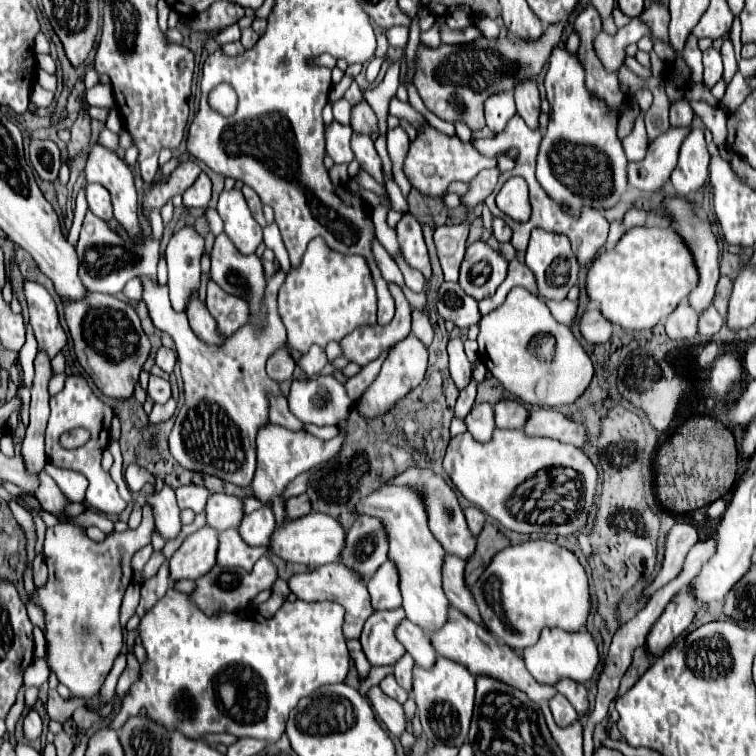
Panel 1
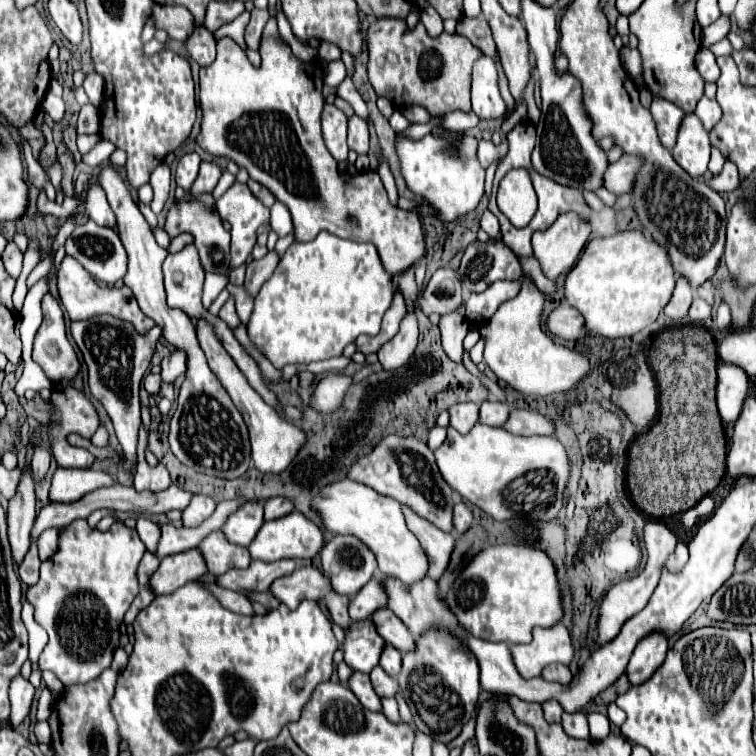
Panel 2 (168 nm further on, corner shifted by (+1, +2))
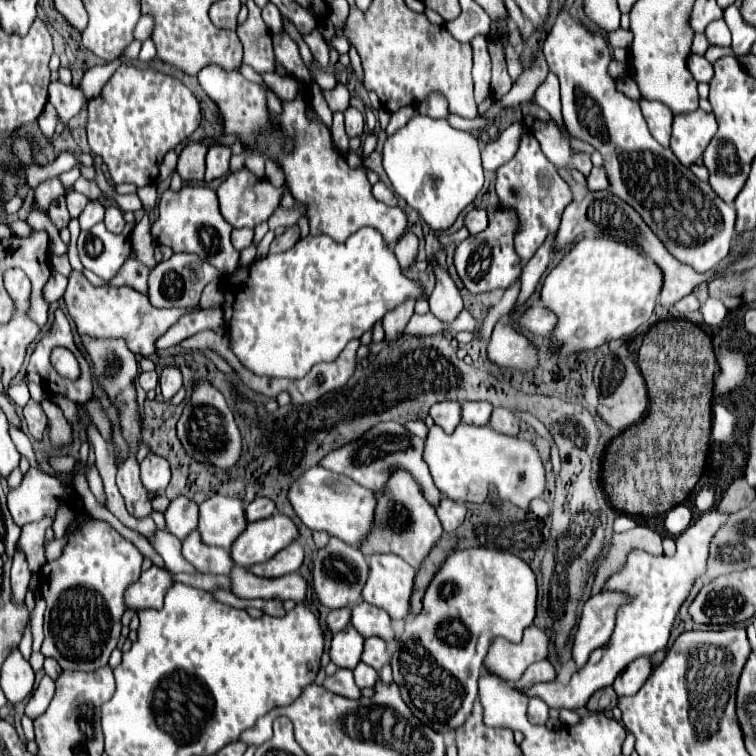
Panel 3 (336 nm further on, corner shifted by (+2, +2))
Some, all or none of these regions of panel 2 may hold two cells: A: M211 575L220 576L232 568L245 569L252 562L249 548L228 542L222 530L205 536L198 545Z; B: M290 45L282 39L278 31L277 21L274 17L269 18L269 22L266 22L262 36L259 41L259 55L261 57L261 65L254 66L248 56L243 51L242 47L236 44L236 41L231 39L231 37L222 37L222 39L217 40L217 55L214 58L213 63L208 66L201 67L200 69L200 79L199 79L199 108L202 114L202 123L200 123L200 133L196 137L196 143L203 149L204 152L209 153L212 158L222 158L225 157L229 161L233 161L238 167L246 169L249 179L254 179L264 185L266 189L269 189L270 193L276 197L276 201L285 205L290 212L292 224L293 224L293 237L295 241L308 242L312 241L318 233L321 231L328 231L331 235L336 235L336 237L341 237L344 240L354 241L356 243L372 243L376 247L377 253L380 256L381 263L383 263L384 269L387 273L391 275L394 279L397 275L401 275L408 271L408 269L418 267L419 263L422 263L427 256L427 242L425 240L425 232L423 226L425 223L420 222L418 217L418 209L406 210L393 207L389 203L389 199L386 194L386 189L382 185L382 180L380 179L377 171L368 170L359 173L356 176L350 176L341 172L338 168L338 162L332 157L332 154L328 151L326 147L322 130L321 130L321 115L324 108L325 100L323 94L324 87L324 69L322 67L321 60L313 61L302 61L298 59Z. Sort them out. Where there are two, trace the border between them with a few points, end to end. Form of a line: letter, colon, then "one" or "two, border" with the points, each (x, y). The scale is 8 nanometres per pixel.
A: one
B: one

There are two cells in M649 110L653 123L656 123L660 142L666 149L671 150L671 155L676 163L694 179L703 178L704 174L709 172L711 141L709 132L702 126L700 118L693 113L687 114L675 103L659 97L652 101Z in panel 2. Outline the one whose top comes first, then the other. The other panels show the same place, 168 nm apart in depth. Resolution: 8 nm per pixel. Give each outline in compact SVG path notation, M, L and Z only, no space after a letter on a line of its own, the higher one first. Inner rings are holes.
M659 97L652 101L649 110L653 117L653 123L656 123L660 142L666 149L672 150L677 143L680 124L687 113L675 103Z
M693 113L684 116L677 136L677 143L671 155L694 179L703 178L709 172L711 141L700 118Z

